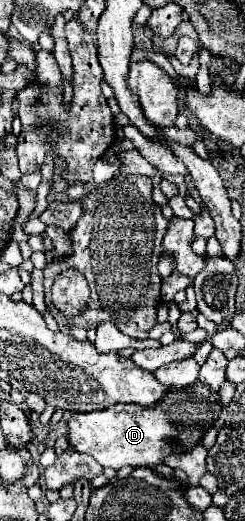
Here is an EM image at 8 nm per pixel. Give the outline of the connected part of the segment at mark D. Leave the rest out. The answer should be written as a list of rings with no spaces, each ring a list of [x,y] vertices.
[[[194,382],[190,388],[168,390],[150,408],[142,408],[140,404],[116,404],[106,410],[74,414],[68,420],[68,440],[78,452],[90,454],[102,466],[110,466],[114,470],[120,470],[122,466],[154,468],[164,464],[168,456],[186,454],[198,446],[204,432],[210,430],[214,420],[220,416],[220,410],[220,392]]]

